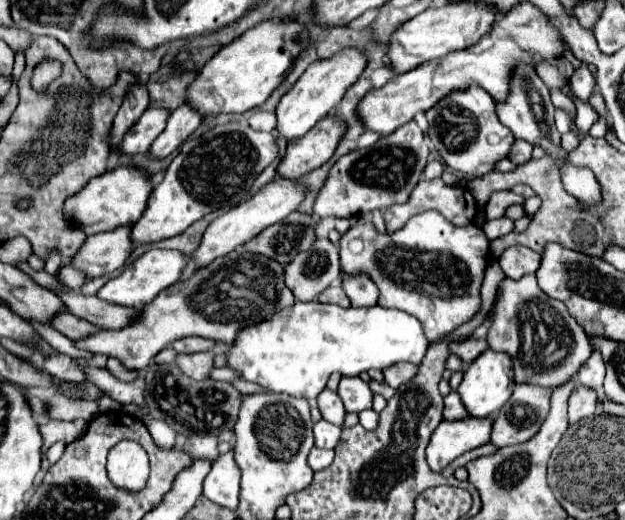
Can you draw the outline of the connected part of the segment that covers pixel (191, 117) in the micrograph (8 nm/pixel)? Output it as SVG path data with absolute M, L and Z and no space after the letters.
M186 103L180 105L176 111L170 113L164 131L150 145L148 157L154 161L166 159L172 151L178 149L178 145L182 145L188 139L188 135L200 125L200 121L202 117L196 111L192 111Z

